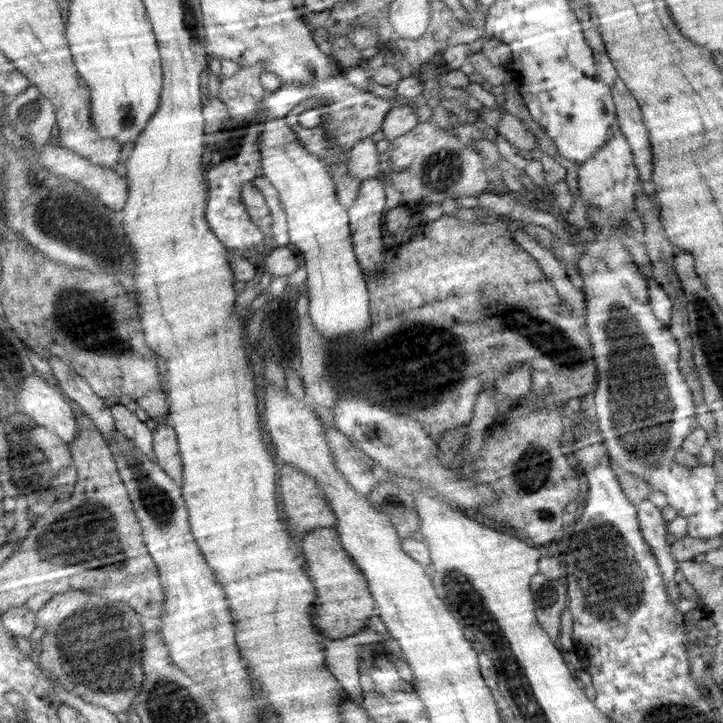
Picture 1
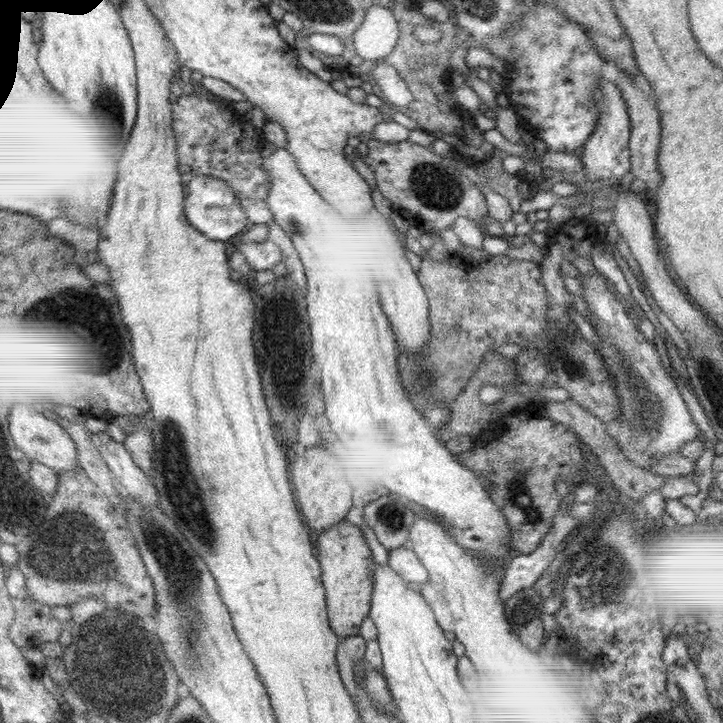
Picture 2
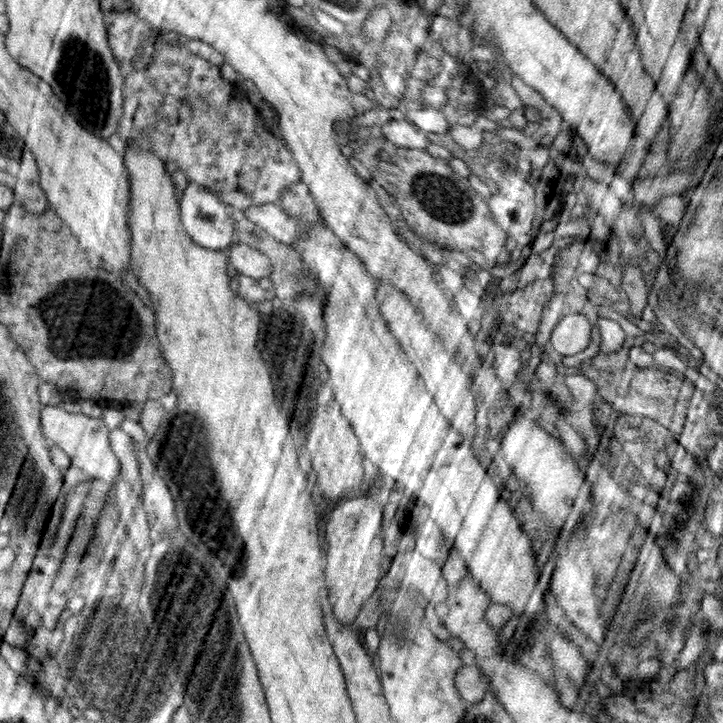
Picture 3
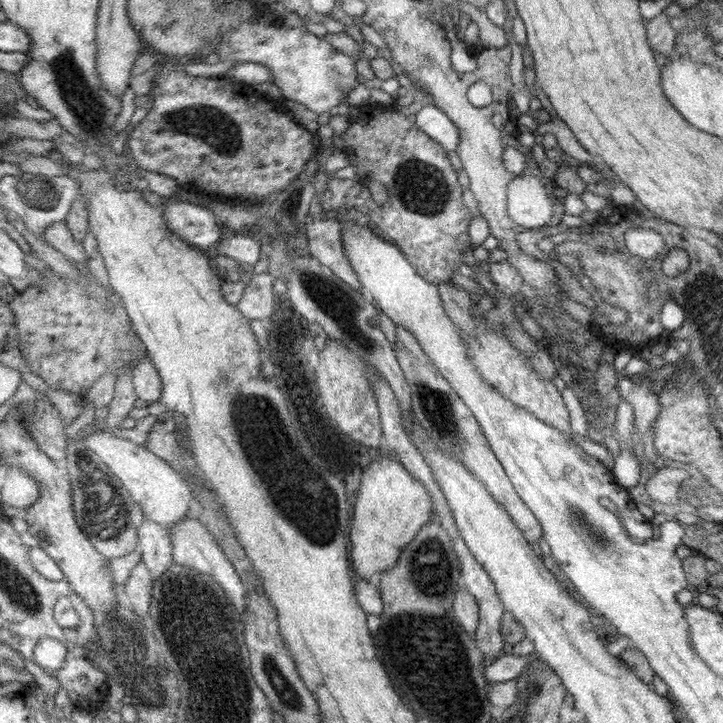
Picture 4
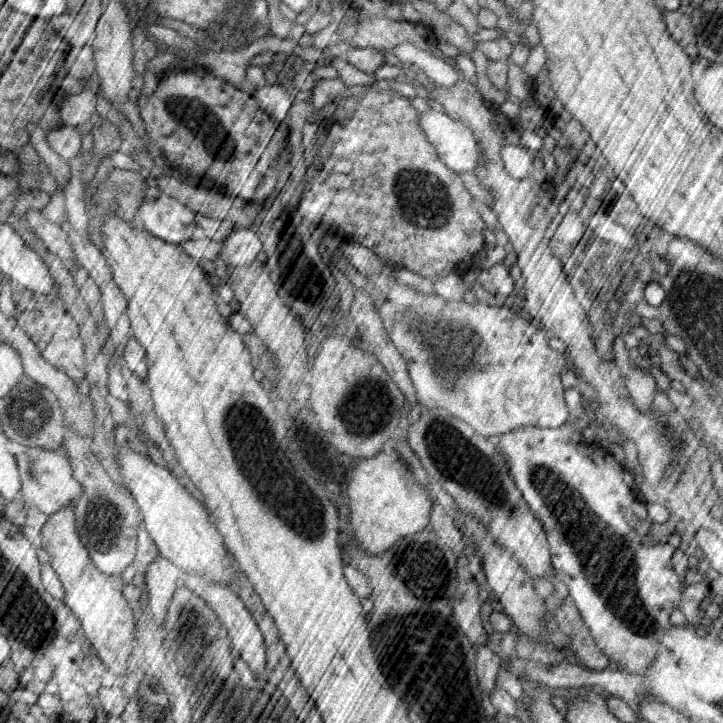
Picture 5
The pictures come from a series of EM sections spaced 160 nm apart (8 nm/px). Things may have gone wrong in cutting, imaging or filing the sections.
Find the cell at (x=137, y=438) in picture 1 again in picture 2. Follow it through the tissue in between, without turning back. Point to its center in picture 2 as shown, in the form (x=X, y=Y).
(x=126, y=473)

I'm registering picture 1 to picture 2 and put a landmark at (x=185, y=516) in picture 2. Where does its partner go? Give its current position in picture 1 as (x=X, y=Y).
(x=187, y=497)

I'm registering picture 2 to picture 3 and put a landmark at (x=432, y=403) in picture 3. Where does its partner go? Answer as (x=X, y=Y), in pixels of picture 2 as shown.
(x=417, y=421)

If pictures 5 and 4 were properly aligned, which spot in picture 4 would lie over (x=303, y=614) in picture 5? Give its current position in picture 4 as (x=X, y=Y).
(x=305, y=612)

